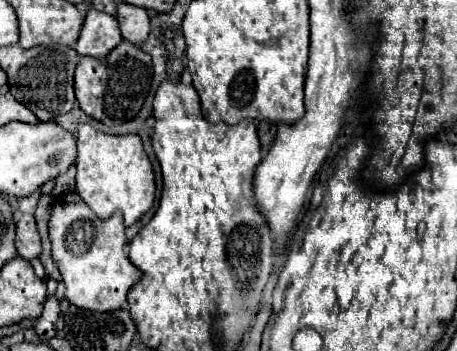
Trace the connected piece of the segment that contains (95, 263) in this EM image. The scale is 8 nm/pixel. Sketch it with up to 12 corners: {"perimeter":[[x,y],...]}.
{"perimeter":[[75,193],[53,203],[51,251],[71,305],[125,307],[141,271]]}

